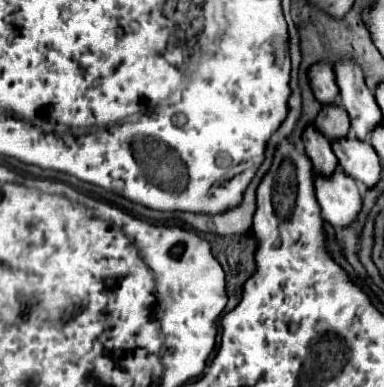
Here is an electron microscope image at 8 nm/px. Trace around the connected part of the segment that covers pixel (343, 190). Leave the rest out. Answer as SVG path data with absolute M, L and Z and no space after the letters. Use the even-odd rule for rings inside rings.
M338 171L334 179L326 183L314 183L316 197L322 207L322 217L334 227L350 227L356 223L356 217L362 211L362 189L356 179L350 179L346 173Z

